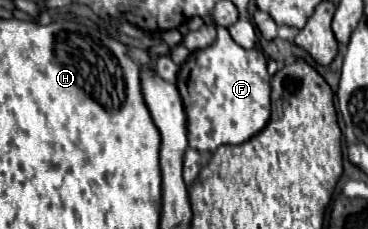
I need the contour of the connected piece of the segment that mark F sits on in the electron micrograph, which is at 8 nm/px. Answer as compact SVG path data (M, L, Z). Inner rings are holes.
M217 27L217 39L211 47L195 51L181 65L177 77L177 89L183 99L187 115L187 137L189 147L201 153L213 153L221 145L241 145L259 133L271 115L271 77L267 73L267 59L257 49L243 49L237 45L225 27Z

